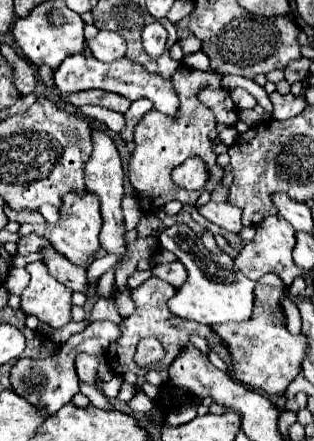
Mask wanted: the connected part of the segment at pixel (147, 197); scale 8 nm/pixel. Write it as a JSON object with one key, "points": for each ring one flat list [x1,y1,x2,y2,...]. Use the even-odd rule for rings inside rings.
{"points":[[178,69,172,75,172,83,176,89,176,95,180,99,180,107,178,107,178,119,170,119,170,115,162,115,160,111,150,109,140,123,134,127,134,143,136,143,136,151,132,153,130,159,130,183,134,185,138,199,142,203,144,211,154,211,162,205,166,205,172,199,182,201,184,205,194,205,198,197,192,197,192,191,186,191,182,187,178,187,176,183,172,183,172,169,182,165,188,157,202,157,210,169,210,183,206,185,206,191,212,193,218,183,222,181,222,167,216,163,216,153,214,153,214,141,210,139,209,133,216,128,215,116,208,109,200,107,196,93,198,89,202,89,204,85,212,87,212,89,222,89,222,75,214,73,214,71,198,71,198,69]]}

